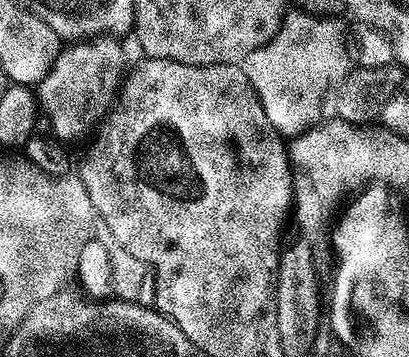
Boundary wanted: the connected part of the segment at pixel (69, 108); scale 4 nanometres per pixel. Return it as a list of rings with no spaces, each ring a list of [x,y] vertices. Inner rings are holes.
[[[98,37],[66,46],[36,88],[40,110],[44,118],[49,118],[52,134],[58,140],[84,140],[113,106],[123,78],[121,47],[117,43],[120,42],[113,37]]]

